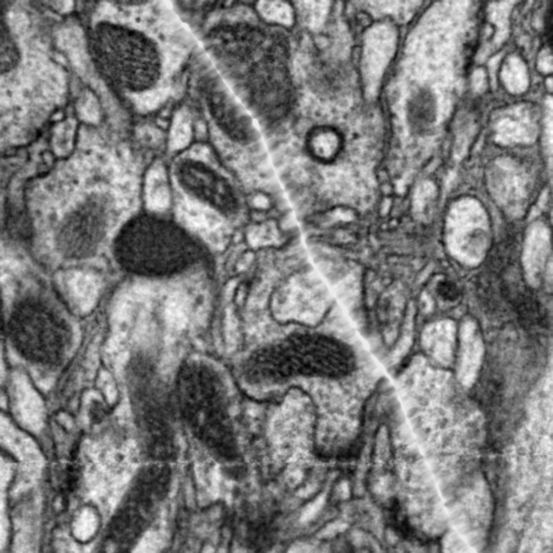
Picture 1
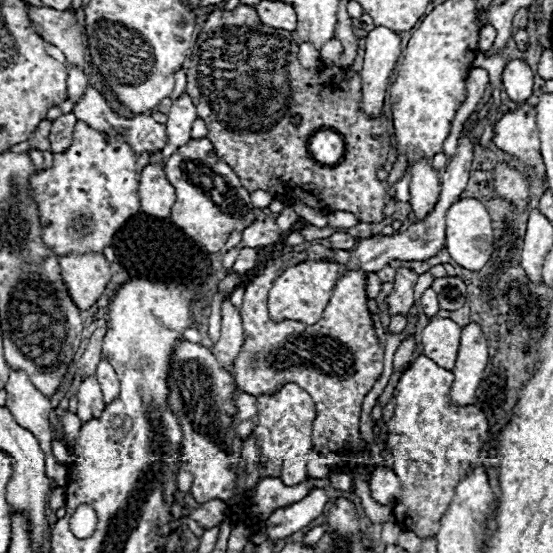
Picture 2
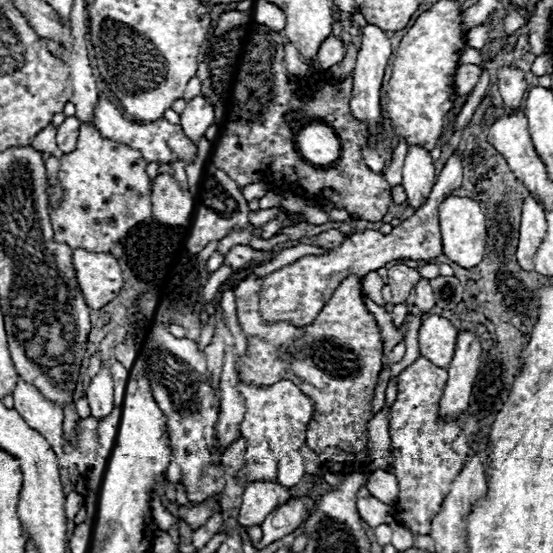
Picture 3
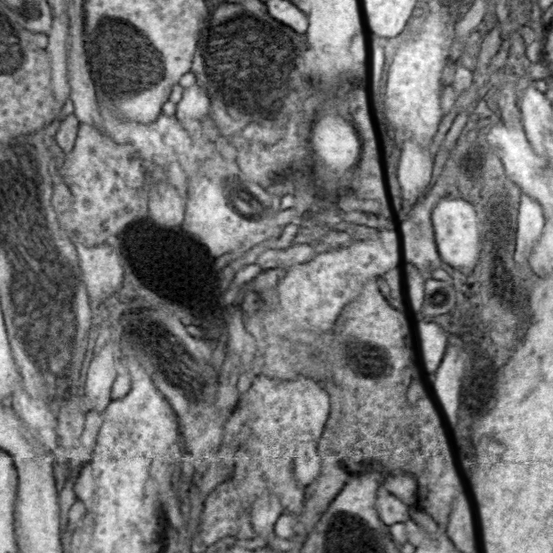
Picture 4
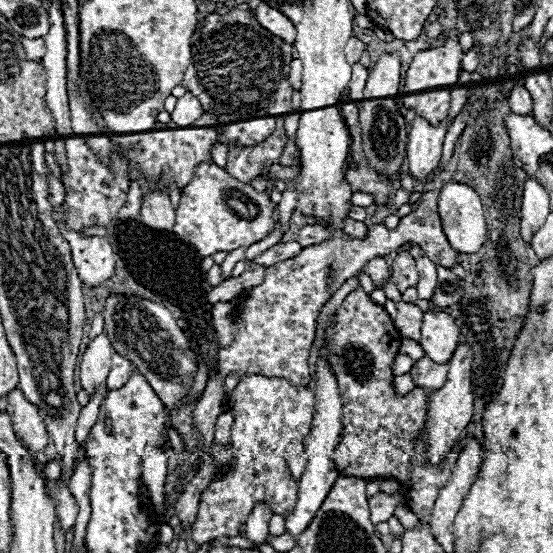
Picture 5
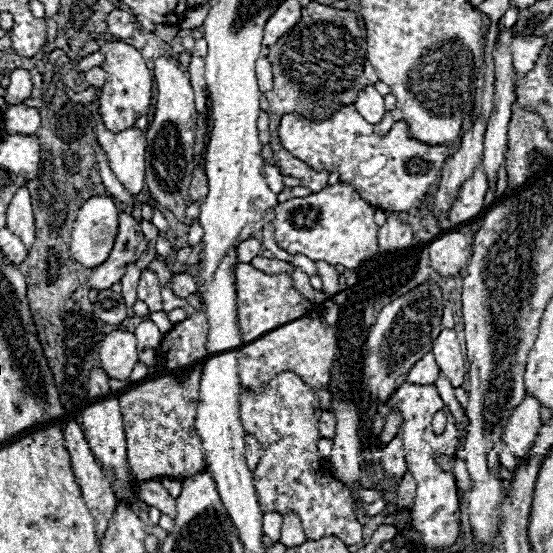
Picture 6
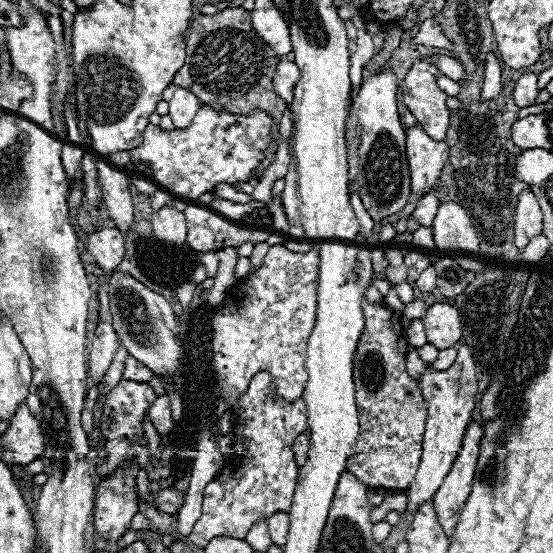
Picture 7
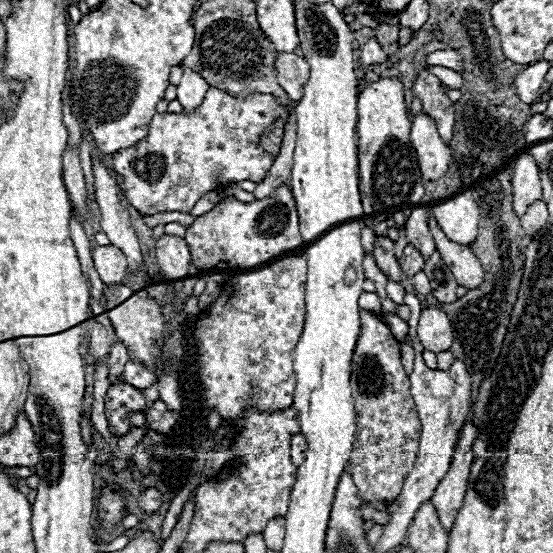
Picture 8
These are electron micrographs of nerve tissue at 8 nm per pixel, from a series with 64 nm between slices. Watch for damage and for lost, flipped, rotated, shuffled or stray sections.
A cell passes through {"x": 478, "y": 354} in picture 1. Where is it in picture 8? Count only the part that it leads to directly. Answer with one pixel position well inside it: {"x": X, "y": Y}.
{"x": 443, "y": 397}

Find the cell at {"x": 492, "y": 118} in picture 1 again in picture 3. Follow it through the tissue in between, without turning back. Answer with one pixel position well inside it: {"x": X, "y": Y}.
{"x": 509, "y": 135}

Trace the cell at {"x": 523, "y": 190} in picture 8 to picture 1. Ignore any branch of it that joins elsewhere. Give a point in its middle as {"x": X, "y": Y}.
{"x": 538, "y": 248}

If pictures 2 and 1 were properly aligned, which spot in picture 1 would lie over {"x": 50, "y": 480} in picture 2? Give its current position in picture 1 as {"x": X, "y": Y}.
{"x": 52, "y": 484}

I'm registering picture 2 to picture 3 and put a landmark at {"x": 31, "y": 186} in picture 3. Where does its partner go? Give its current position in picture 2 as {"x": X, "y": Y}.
{"x": 26, "y": 185}

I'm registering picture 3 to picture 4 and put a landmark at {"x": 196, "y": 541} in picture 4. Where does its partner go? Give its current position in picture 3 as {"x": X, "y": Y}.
{"x": 184, "y": 540}

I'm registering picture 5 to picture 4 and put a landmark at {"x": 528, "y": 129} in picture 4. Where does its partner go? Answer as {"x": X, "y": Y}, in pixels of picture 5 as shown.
{"x": 535, "y": 114}

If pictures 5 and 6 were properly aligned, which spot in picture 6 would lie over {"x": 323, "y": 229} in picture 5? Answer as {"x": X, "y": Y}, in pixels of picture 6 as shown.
{"x": 231, "y": 247}

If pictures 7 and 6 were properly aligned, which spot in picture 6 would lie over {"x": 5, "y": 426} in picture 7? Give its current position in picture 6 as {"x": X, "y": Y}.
{"x": 545, "y": 425}

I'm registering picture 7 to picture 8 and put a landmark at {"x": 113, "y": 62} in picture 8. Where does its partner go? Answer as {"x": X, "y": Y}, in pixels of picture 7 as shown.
{"x": 107, "y": 69}

